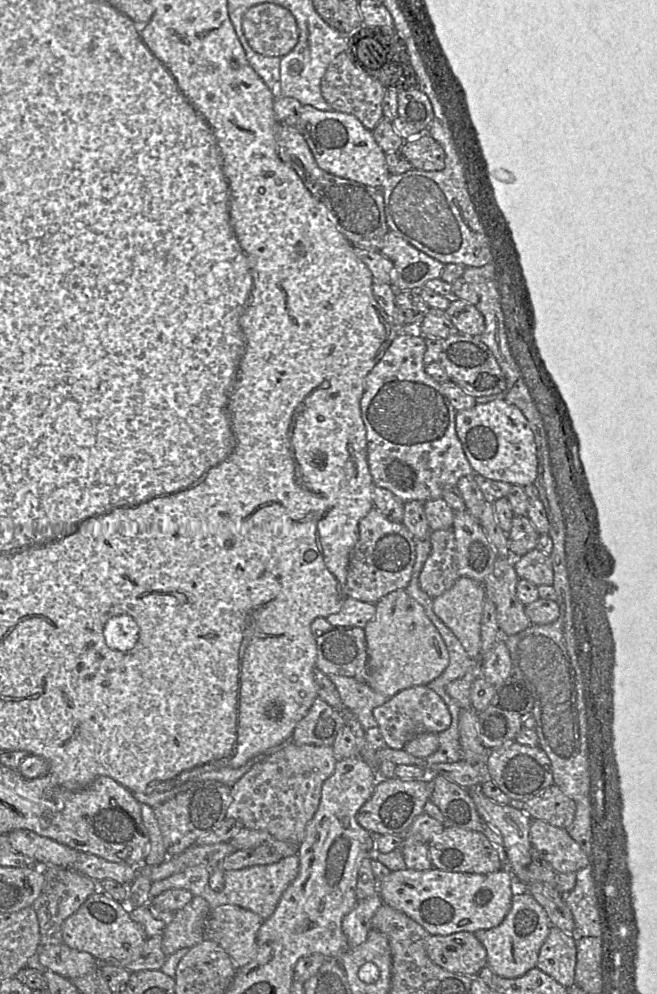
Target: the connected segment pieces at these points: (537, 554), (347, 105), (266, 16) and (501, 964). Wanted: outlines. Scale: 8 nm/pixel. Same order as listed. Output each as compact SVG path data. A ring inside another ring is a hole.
M533 549L520 557L513 557L512 561L519 579L528 580L536 586L552 585L554 574L550 555Z
M346 52L340 53L330 63L321 81L322 96L333 111L355 116L370 131L383 119L385 90L386 87L357 67Z
M261 3L248 9L242 29L249 46L268 57L284 57L298 42L299 32L293 14L274 3Z
M513 887L511 907L503 921L490 929L473 932L487 952L487 966L503 978L518 978L535 968L540 949L551 928L543 907L525 889Z

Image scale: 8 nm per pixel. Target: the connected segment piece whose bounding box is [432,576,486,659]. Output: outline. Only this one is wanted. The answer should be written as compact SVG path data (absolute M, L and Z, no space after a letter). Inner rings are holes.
M460 576L450 589L433 598L432 601L434 613L459 639L463 648L472 659L480 659L480 628L485 597L485 590L480 582Z

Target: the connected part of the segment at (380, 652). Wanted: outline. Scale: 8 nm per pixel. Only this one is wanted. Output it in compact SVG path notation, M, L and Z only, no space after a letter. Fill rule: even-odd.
M405 589L385 595L375 606L375 615L364 628L367 643L364 681L375 692L391 698L403 689L426 686L440 676L449 664L449 654L423 607Z

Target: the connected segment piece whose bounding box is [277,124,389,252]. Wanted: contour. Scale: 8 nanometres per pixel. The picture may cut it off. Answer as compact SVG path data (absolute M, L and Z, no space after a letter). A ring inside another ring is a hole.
M287 125L277 129L277 146L280 159L301 178L314 198L322 203L330 220L354 247L380 252L389 228L386 223L382 186L372 187L325 172L316 163L301 132Z

